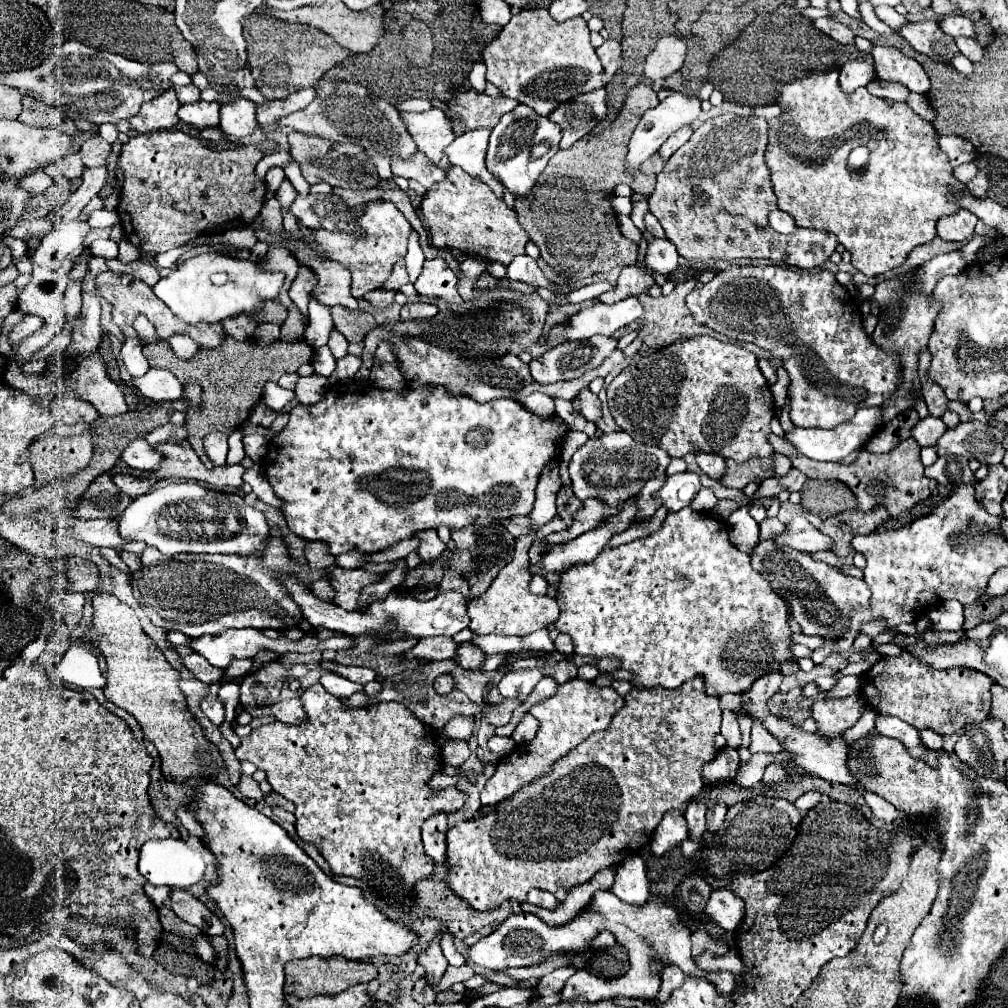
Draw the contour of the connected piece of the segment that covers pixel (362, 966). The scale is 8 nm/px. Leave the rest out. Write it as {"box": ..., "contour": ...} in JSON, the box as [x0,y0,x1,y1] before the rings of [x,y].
{"box":[286,957,378,997],"contour":[[[308,957],[308,959],[298,959],[298,961],[290,961],[286,965],[286,993],[294,995],[294,997],[314,997],[314,995],[336,995],[346,991],[352,985],[358,983],[370,983],[372,979],[376,979],[378,971],[374,967],[374,963],[370,961],[352,961],[346,957],[330,957],[330,959],[322,959],[322,957]]]}

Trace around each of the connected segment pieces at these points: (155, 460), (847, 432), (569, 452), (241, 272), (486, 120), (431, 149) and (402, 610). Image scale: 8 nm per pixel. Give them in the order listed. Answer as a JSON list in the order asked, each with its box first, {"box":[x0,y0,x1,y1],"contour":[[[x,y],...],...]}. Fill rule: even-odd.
[{"box":[122,439,164,471],"contour":[[[134,439],[134,443],[128,445],[128,449],[124,449],[122,459],[126,461],[128,467],[138,469],[138,471],[150,471],[152,467],[160,467],[160,463],[164,461],[164,455],[160,455],[148,441],[144,439]]]},{"box":[786,407,882,461],"contour":[[[860,407],[860,411],[856,411],[854,419],[840,423],[834,429],[820,429],[820,427],[812,427],[812,429],[794,429],[792,433],[786,433],[786,439],[798,449],[802,451],[806,457],[814,459],[814,461],[842,461],[844,457],[848,457],[850,453],[854,453],[858,447],[866,445],[874,433],[880,429],[882,425],[882,407]]]},{"box":[559,431,589,486],"contour":[[[569,431],[566,437],[562,440],[562,451],[559,474],[562,484],[565,486],[571,485],[571,479],[568,472],[568,465],[572,455],[583,446],[589,437],[579,431]]]},{"box":[154,251,284,325],"contour":[[[208,251],[186,259],[168,277],[154,285],[154,293],[166,303],[166,307],[182,321],[192,325],[224,323],[234,315],[250,315],[258,305],[278,301],[284,285],[284,273],[264,271],[252,259],[238,259],[228,251]]]},{"box":[446,89,518,131],"contour":[[[474,89],[458,93],[454,99],[448,103],[446,119],[452,125],[454,121],[460,121],[466,131],[486,127],[494,129],[500,123],[500,117],[508,111],[512,111],[518,103],[510,97],[490,97],[486,93],[478,93]]]},{"box":[400,109,456,171],"contour":[[[430,109],[424,113],[402,113],[400,115],[414,137],[418,149],[428,155],[428,159],[444,171],[452,169],[446,147],[456,139],[452,127],[446,123],[444,113],[440,109]]]},{"box":[286,579,468,637],"contour":[[[286,579],[286,585],[292,593],[292,599],[300,603],[300,609],[304,611],[306,621],[312,627],[326,627],[332,631],[340,631],[346,635],[376,635],[384,631],[386,627],[392,627],[392,631],[402,631],[408,637],[434,637],[434,635],[456,635],[462,629],[468,627],[468,613],[466,613],[466,599],[458,591],[440,593],[438,597],[430,601],[418,601],[408,593],[390,593],[384,599],[374,601],[366,611],[344,611],[338,605],[332,605],[328,601],[322,601],[314,597],[304,585],[296,583],[294,579]]]}]

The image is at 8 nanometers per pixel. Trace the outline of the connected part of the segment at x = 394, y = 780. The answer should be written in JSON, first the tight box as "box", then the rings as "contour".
{"box":[236,683,476,913],"contour":[[[320,683],[304,689],[300,701],[306,711],[304,723],[286,725],[274,721],[262,725],[242,739],[236,757],[240,761],[252,761],[258,769],[266,771],[272,789],[296,803],[294,815],[298,835],[316,845],[334,875],[360,879],[378,899],[410,913],[408,903],[416,899],[416,883],[434,875],[434,861],[424,853],[420,843],[422,823],[436,813],[454,813],[462,809],[468,799],[458,787],[434,791],[428,785],[436,773],[442,773],[442,747],[436,739],[470,739],[476,731],[476,719],[470,715],[454,715],[442,729],[434,731],[400,703],[390,701],[350,707],[342,703],[340,697],[330,695]]]}

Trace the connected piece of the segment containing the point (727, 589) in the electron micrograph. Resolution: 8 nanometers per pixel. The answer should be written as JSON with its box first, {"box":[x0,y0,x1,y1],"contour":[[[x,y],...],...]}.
{"box":[556,507,796,695],"contour":[[[686,507],[682,511],[678,511],[676,515],[668,513],[668,517],[664,519],[662,527],[658,533],[644,537],[644,539],[636,539],[630,543],[624,543],[620,547],[612,547],[612,549],[604,549],[594,561],[590,563],[582,563],[580,567],[572,567],[568,571],[564,571],[562,581],[560,581],[560,619],[556,621],[556,629],[560,633],[568,633],[574,641],[574,653],[576,655],[588,655],[588,657],[616,657],[620,659],[620,669],[626,669],[632,673],[632,687],[664,687],[664,689],[676,689],[680,687],[684,681],[694,679],[694,677],[704,677],[704,687],[708,691],[708,695],[726,695],[726,693],[746,693],[750,691],[752,683],[772,671],[780,671],[780,665],[784,661],[796,661],[796,657],[792,655],[790,647],[792,647],[792,629],[788,623],[790,611],[786,607],[786,603],[768,587],[768,583],[764,583],[764,579],[760,579],[760,575],[750,567],[750,555],[736,549],[730,539],[728,539],[728,523],[722,519],[718,519],[716,515],[712,517],[710,513],[700,513],[694,511],[692,507]]]}

